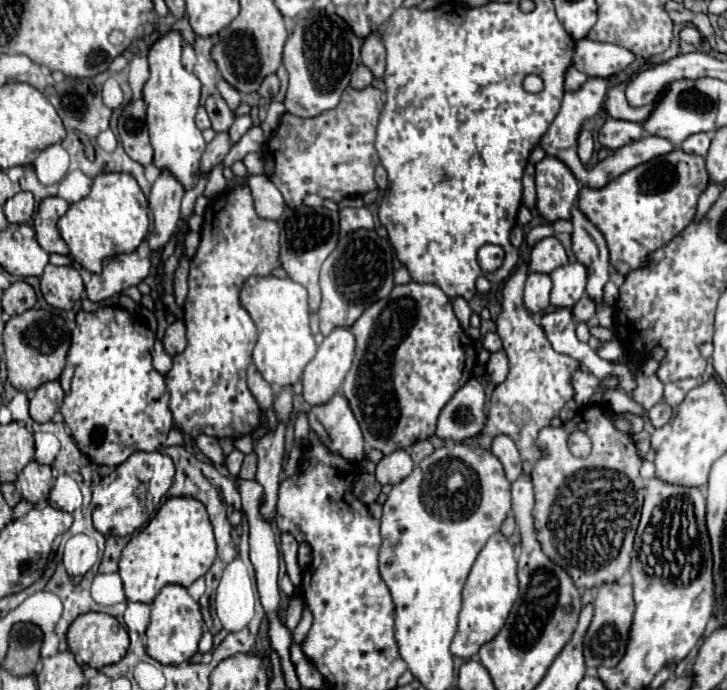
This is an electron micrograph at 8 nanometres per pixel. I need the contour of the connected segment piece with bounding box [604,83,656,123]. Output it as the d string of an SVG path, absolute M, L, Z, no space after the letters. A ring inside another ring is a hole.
M620 83L618 87L608 89L608 97L606 97L606 101L604 101L606 113L608 113L610 117L614 117L614 119L626 119L626 121L644 123L644 121L650 117L650 113L654 111L656 101L652 101L652 103L648 103L648 105L644 105L644 107L634 109L634 107L628 105L628 101L626 101L626 97L624 97L624 89L626 89L626 83Z

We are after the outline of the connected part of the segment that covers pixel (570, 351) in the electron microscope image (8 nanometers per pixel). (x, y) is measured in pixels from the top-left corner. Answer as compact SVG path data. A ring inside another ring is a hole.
M554 309L554 311L546 313L540 321L540 327L546 331L546 337L548 337L550 345L554 347L554 351L578 359L598 379L616 377L618 389L632 395L632 391L636 389L634 371L630 371L624 361L610 363L610 361L600 359L596 355L596 351L592 351L588 347L588 343L580 343L574 333L576 323L574 323L574 317L570 315L570 309Z

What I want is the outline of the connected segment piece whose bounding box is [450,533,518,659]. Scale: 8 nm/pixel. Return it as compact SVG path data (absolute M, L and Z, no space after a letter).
M494 533L480 555L476 557L470 575L462 589L462 609L458 615L458 629L452 639L450 651L456 657L470 659L478 649L496 637L502 629L514 601L518 597L518 577L516 577L516 559L514 549L502 533Z

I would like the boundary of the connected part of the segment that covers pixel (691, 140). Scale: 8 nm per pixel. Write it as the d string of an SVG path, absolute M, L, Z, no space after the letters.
M708 133L690 135L690 137L680 145L682 151L686 151L686 153L696 153L696 155L702 155L702 157L708 153L708 147L710 147L710 135L708 135Z

